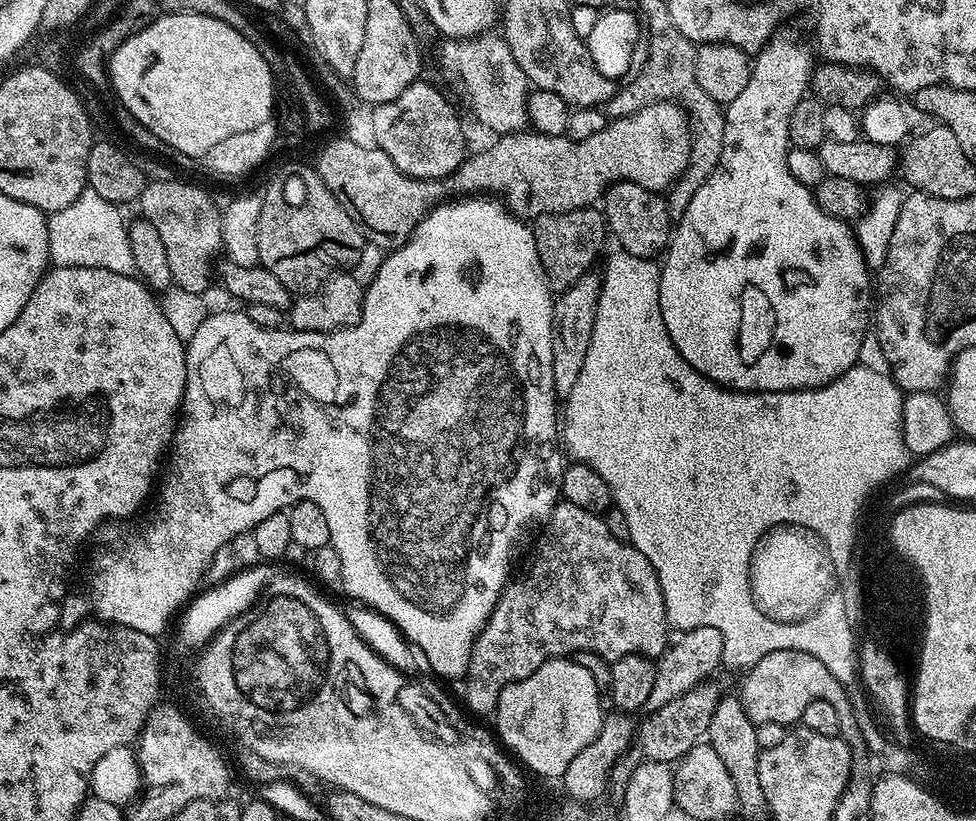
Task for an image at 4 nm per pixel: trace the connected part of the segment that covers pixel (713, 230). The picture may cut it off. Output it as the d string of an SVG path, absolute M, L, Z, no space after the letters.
M773 35L764 49L755 53L752 60L750 82L742 89L742 94L734 98L724 108L726 134L722 146L722 158L718 166L698 186L694 198L690 198L690 206L679 213L678 223L675 225L671 241L666 249L660 269L660 309L662 322L682 358L694 366L694 370L701 372L707 380L713 380L721 388L731 388L733 392L799 392L801 388L821 388L836 380L846 370L857 367L860 358L860 347L870 328L870 309L874 304L874 280L870 275L868 263L856 241L856 233L845 221L836 216L826 214L822 206L818 206L813 189L802 186L794 174L790 174L790 166L786 166L790 130L790 114L794 106L805 99L812 82L813 49L795 40L792 36Z

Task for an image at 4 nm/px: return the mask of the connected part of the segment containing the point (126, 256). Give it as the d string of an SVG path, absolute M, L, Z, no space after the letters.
M85 188L66 210L58 210L47 217L48 221L48 258L57 268L66 266L90 266L91 268L101 268L102 270L114 270L114 274L133 275L136 272L134 254L130 250L130 238L128 237L128 224L119 207L99 194L94 194L92 188Z

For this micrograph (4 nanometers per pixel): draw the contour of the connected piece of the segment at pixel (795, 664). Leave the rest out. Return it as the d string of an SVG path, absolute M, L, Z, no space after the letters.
M774 650L747 669L743 676L738 695L746 714L755 725L778 723L788 726L788 708L792 708L792 696L818 696L830 702L830 706L842 714L850 708L850 694L842 682L838 682L838 678L834 678L834 674L830 674L830 670L826 670L826 666L822 666L814 654L806 654L802 650Z

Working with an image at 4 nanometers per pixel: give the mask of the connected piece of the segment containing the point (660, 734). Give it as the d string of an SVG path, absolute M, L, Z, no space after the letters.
M707 680L692 687L686 694L664 703L660 708L653 709L648 714L650 716L641 725L640 723L637 725L631 747L620 756L614 770L611 771L609 785L614 790L616 788L616 791L622 792L633 770L646 761L677 763L707 735L721 695L722 689L714 683L714 680Z

